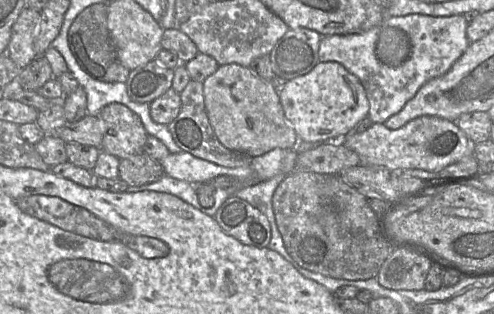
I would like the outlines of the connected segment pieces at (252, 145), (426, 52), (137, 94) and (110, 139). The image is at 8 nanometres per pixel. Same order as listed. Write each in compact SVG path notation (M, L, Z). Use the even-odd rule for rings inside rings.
M236 63L219 66L203 82L203 94L209 122L226 148L257 157L275 148L294 150L297 145L298 136L285 117L279 91L249 67Z
M422 14L386 17L379 25L361 33L322 36L319 61L342 64L363 85L369 101L368 116L374 123L384 123L398 113L430 79L444 75L465 52L470 42L466 35L468 22L463 15L433 17Z
M156 59L130 70L127 92L138 103L150 104L168 89L172 88L174 70L162 66Z
M115 102L105 106L99 116L105 123L102 151L119 159L144 152L148 133L135 112Z

